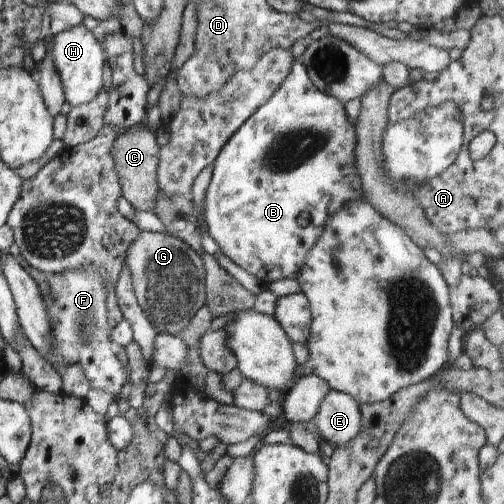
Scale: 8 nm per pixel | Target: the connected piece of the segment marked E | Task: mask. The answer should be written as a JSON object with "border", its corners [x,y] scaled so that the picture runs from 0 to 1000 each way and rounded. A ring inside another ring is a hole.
{"border":[[[655,772],[621,829],[639,869],[663,889],[683,885],[716,855],[712,802],[690,782]]]}

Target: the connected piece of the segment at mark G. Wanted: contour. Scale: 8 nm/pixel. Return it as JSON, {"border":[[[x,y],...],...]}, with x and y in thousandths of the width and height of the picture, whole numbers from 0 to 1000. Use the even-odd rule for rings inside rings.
{"border":[[[278,458],[250,498],[264,577],[278,611],[312,661],[357,667],[407,603],[407,532],[401,510],[369,478],[333,462]]]}

